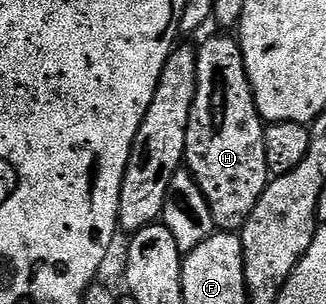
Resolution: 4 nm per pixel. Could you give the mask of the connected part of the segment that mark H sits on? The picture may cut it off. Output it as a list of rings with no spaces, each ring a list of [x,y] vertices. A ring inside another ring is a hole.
[[[219,33],[223,35],[215,35],[212,39],[204,41],[200,47],[197,47],[197,97],[193,101],[193,109],[189,113],[189,129],[185,133],[185,153],[183,154],[185,160],[185,167],[191,172],[197,185],[200,186],[201,193],[208,199],[209,209],[212,211],[212,219],[215,222],[216,228],[223,233],[238,232],[245,224],[247,219],[253,213],[253,209],[257,205],[257,201],[261,197],[263,190],[267,188],[269,182],[269,172],[267,169],[267,162],[265,161],[265,120],[259,115],[259,110],[255,104],[253,97],[253,89],[251,82],[247,76],[245,69],[245,61],[243,60],[243,50],[239,48],[238,38],[229,36],[227,33]]]

